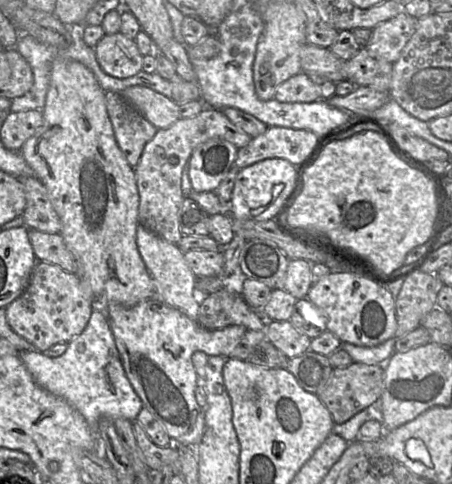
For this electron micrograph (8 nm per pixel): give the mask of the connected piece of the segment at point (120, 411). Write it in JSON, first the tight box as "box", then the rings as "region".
{"box":[19,300,144,440],"region":[[[93,300],[93,312],[83,332],[68,343],[66,351],[56,358],[50,358],[39,350],[19,351],[19,357],[34,381],[49,393],[69,402],[88,422],[96,440],[96,423],[101,418],[113,420],[125,418],[134,422],[144,407],[141,399],[133,389],[123,368],[119,352],[115,345],[105,305]]]}

